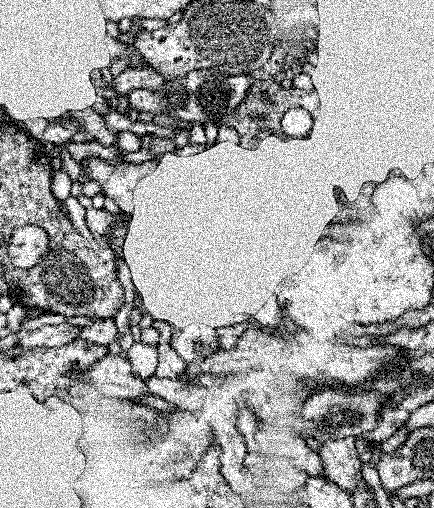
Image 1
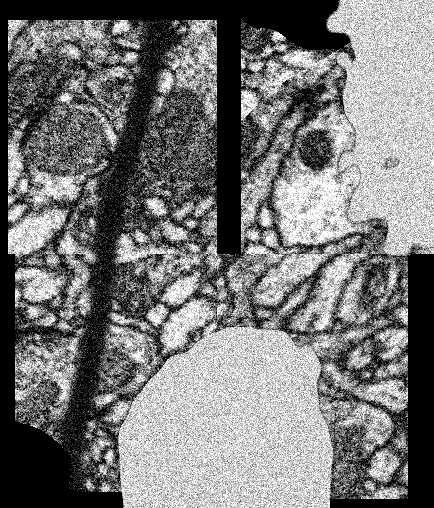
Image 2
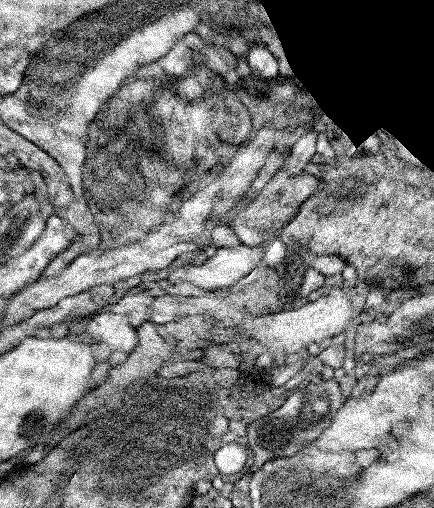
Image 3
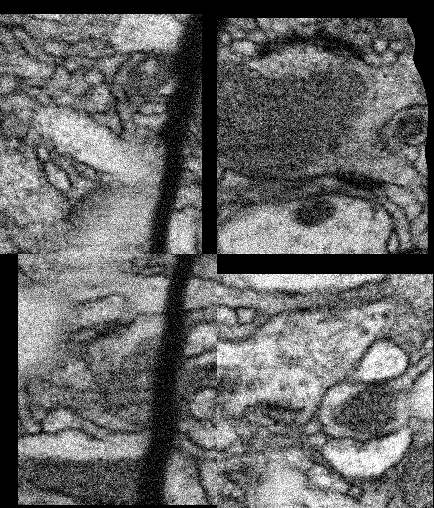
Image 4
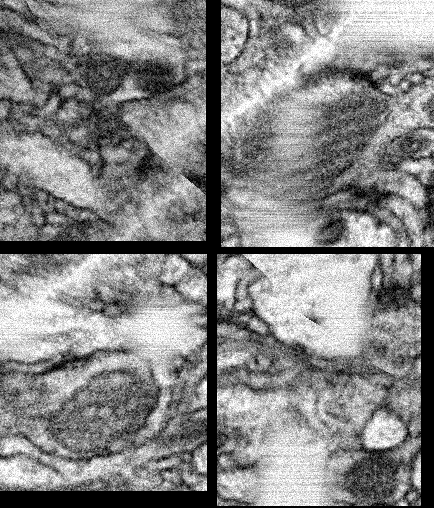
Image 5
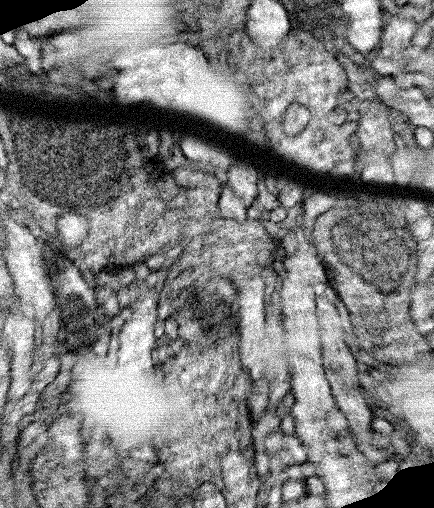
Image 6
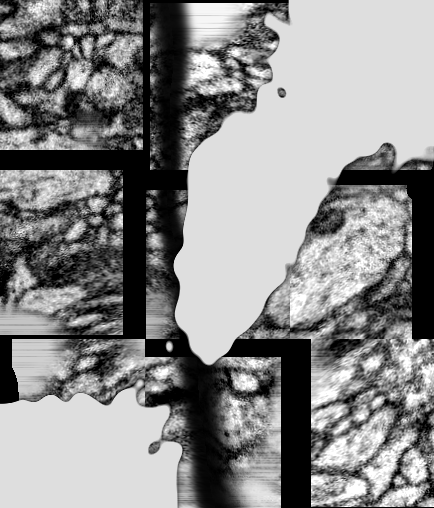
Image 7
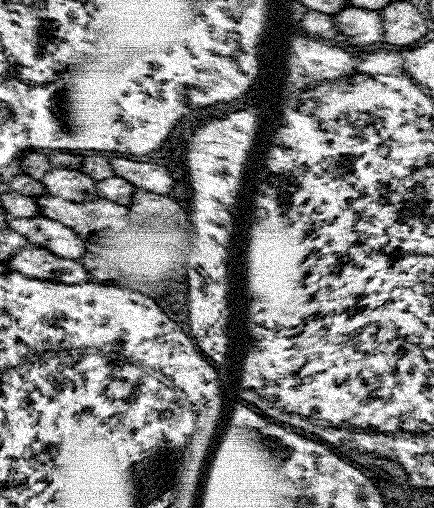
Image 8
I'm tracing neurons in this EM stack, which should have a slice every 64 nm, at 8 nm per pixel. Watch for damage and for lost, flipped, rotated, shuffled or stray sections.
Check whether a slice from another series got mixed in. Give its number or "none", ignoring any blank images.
8

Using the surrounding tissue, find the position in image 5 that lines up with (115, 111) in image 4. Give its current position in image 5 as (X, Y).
(98, 144)

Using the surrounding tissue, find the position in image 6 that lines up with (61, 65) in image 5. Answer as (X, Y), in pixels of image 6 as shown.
(41, 394)

